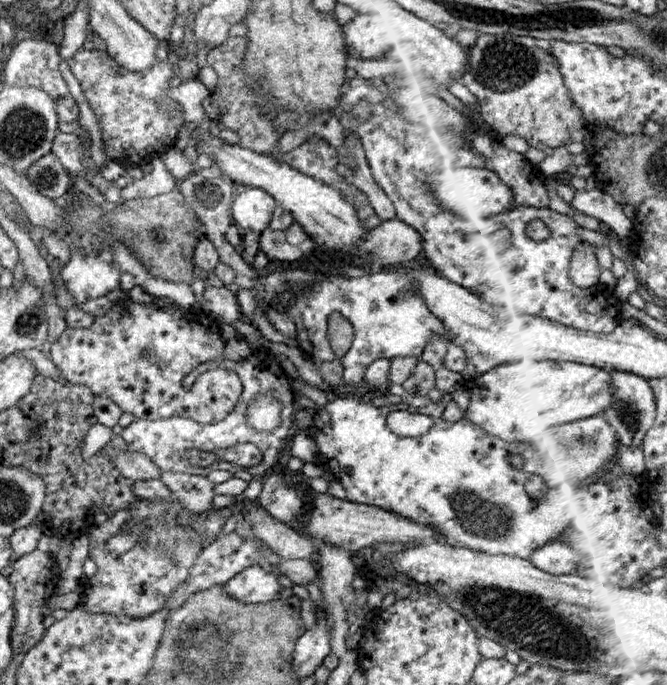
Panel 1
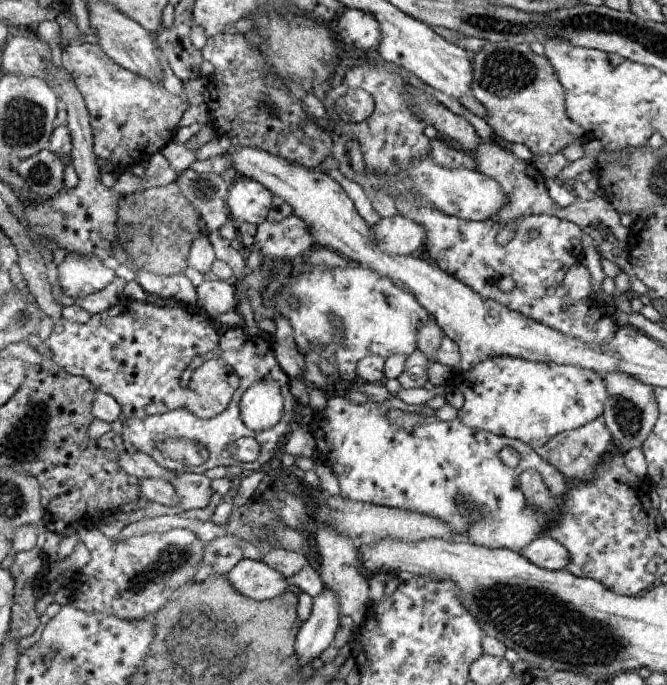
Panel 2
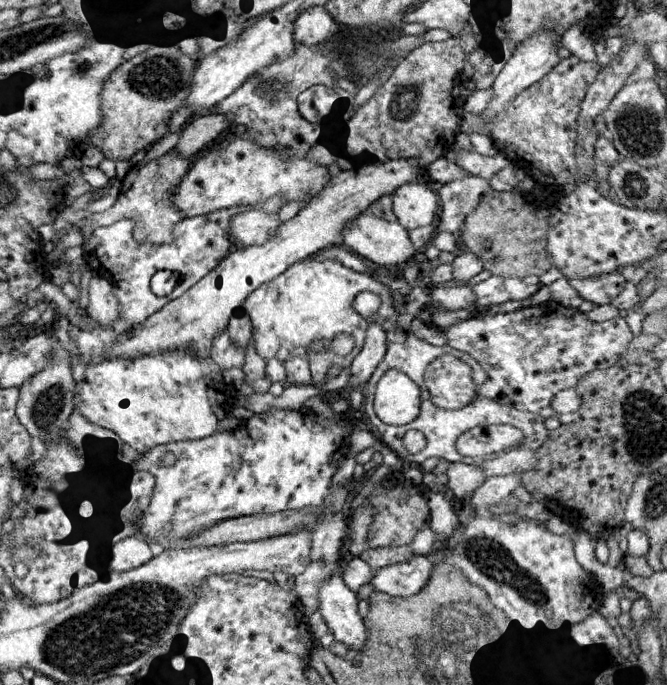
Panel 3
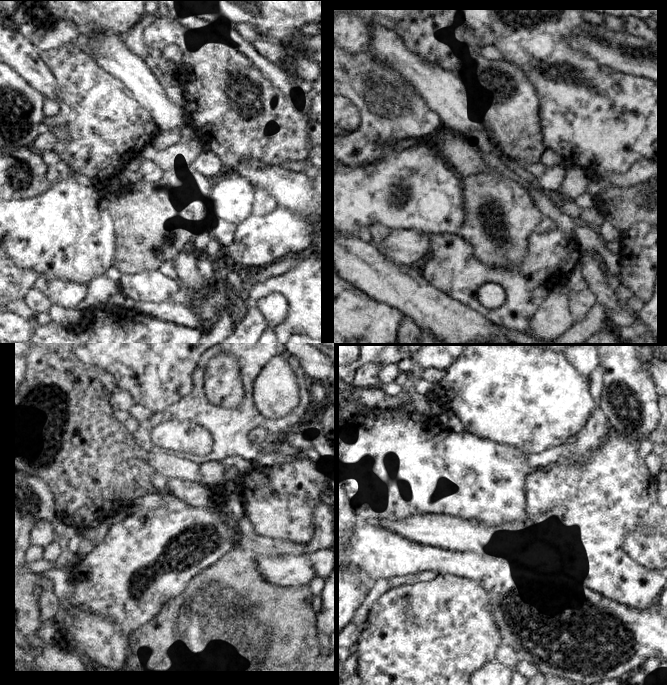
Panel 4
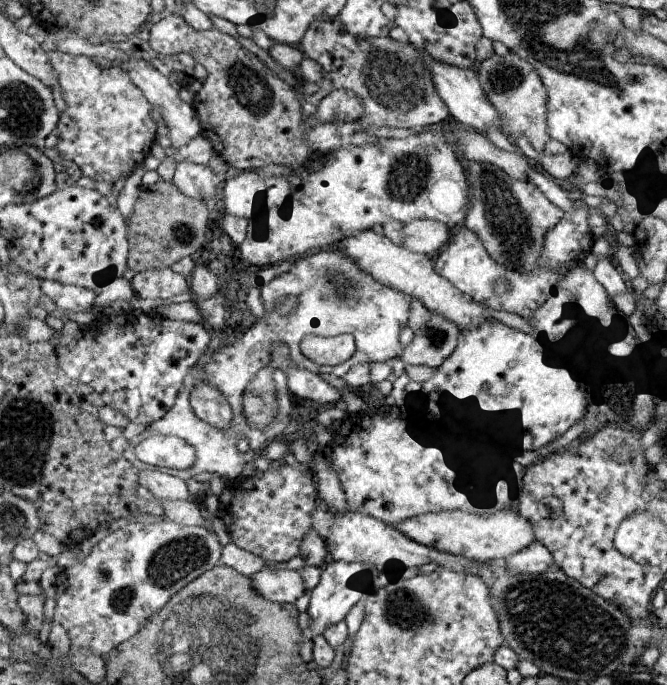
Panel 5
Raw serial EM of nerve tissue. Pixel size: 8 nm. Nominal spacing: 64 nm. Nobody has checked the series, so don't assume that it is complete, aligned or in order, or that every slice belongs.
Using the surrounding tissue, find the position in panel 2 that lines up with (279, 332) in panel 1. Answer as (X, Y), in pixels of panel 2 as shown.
(277, 326)

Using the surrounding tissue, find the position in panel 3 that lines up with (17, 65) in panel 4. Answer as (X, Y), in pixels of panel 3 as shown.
(626, 78)

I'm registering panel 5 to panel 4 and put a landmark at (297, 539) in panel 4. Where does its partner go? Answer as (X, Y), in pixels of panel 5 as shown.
(282, 553)

